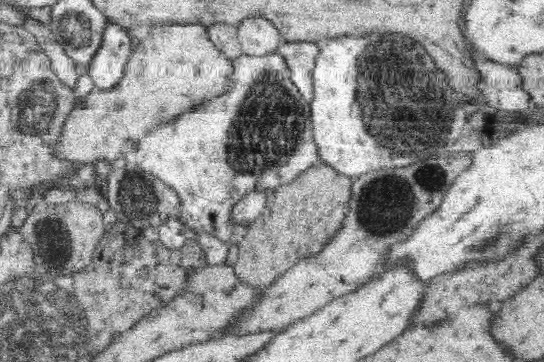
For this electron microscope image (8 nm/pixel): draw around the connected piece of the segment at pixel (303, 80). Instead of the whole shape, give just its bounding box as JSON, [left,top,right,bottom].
[278,41,321,103]

